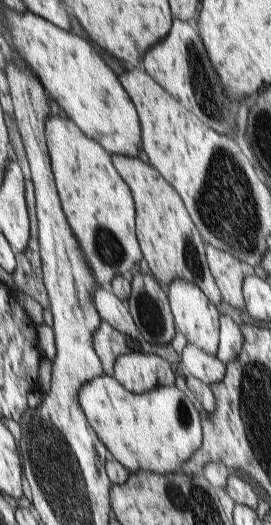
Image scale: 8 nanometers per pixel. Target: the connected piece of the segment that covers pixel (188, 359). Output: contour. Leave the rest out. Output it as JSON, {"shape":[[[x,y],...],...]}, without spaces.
{"shape":[[[185,344],[181,351],[180,366],[207,386],[218,383],[224,375],[224,364],[215,356],[205,354],[192,344]]]}

